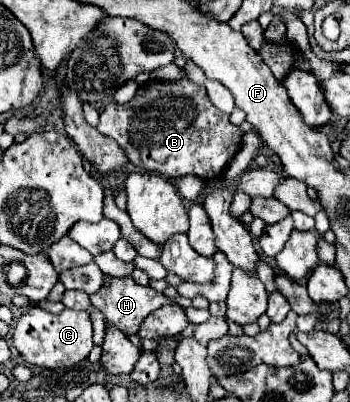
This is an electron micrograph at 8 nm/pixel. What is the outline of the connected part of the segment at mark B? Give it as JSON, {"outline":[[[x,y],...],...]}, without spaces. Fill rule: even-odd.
{"outline":[[[189,79],[179,81],[147,81],[137,89],[137,95],[129,103],[109,103],[99,115],[97,131],[109,139],[115,139],[133,165],[141,165],[143,171],[161,173],[167,177],[197,175],[201,179],[215,179],[223,173],[227,163],[241,147],[241,129],[231,125],[229,115],[219,111],[207,97],[205,87],[191,83]]]}

